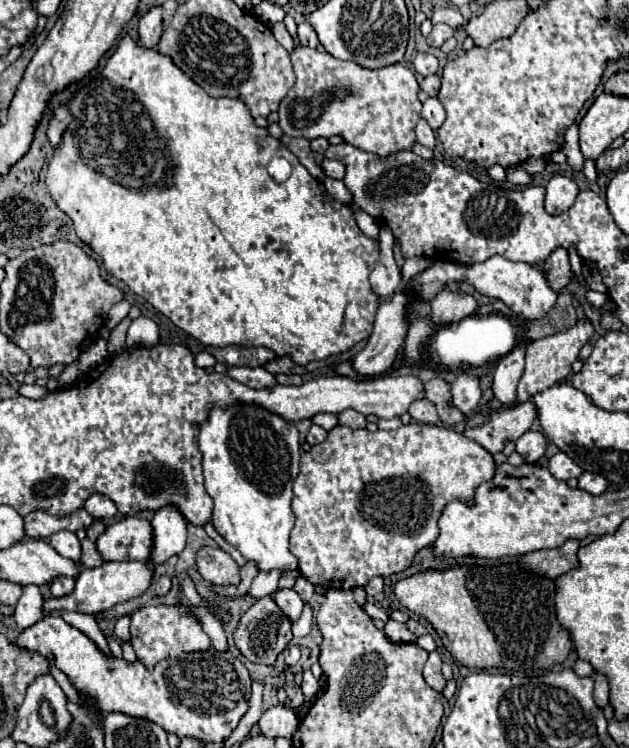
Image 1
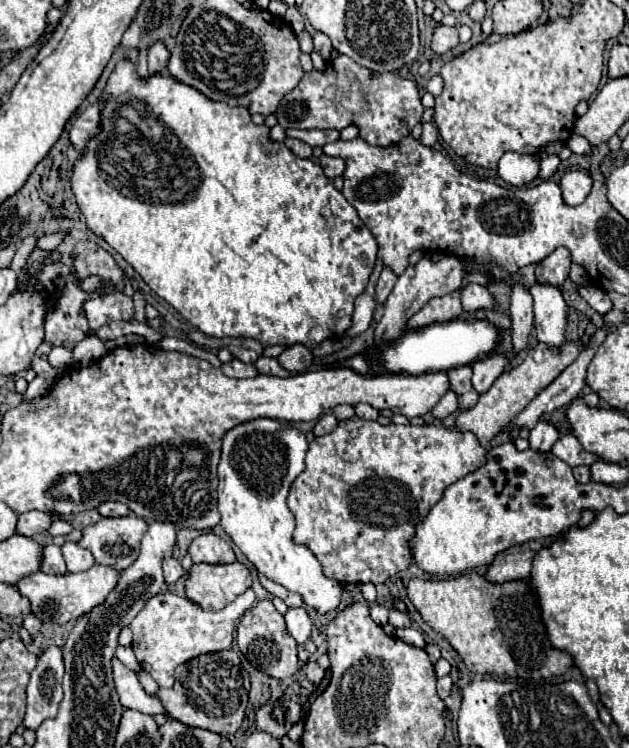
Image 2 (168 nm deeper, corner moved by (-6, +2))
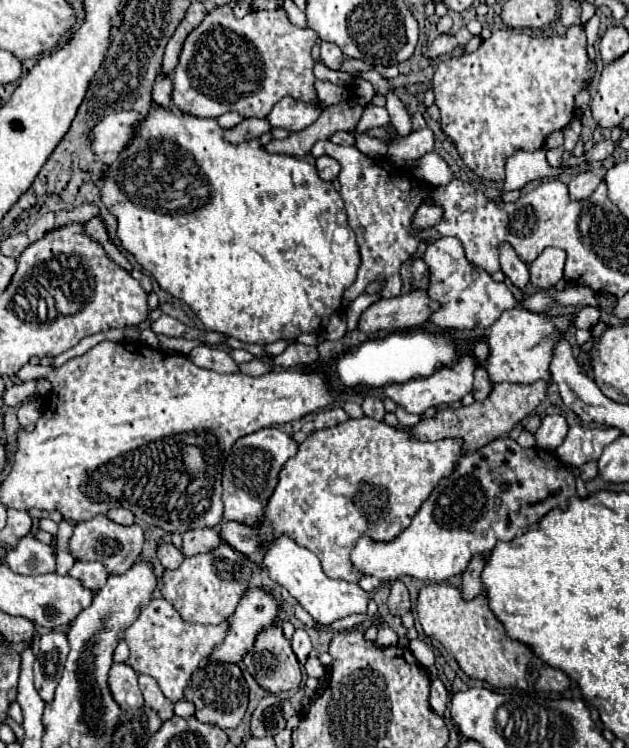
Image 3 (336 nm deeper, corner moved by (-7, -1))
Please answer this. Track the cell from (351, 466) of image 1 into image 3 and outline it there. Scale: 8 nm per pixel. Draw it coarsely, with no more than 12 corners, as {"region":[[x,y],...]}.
{"region":[[370,417],[314,431],[260,529],[220,537],[262,567],[280,533],[358,583],[362,535],[392,541],[454,471],[460,439]]}

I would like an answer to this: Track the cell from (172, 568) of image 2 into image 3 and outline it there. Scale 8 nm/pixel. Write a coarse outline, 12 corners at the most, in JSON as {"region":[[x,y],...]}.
{"region":[[172,543],[158,545],[156,557],[164,569],[178,569],[182,551]]}

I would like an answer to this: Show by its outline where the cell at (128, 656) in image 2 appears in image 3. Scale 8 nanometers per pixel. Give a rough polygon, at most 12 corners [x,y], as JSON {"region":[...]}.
{"region":[[138,675],[144,705],[162,721],[172,719],[174,703],[164,697],[156,681]]}

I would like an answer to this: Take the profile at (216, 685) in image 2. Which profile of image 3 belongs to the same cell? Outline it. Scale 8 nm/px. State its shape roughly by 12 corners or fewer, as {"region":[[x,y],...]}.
{"region":[[238,665],[194,671],[184,699],[196,719],[238,727],[248,685]]}

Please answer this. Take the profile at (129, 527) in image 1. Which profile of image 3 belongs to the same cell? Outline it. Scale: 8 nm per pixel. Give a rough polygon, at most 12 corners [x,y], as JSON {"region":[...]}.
{"region":[[106,515],[78,521],[68,541],[76,561],[100,561],[110,575],[140,557],[140,525]]}

